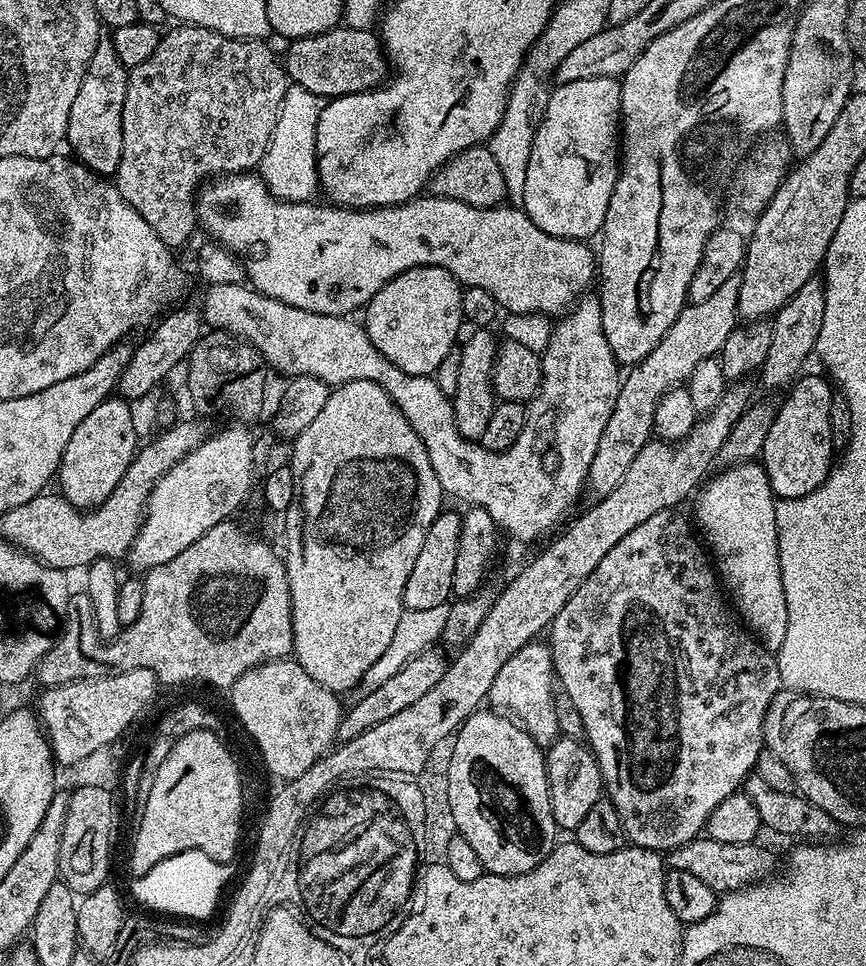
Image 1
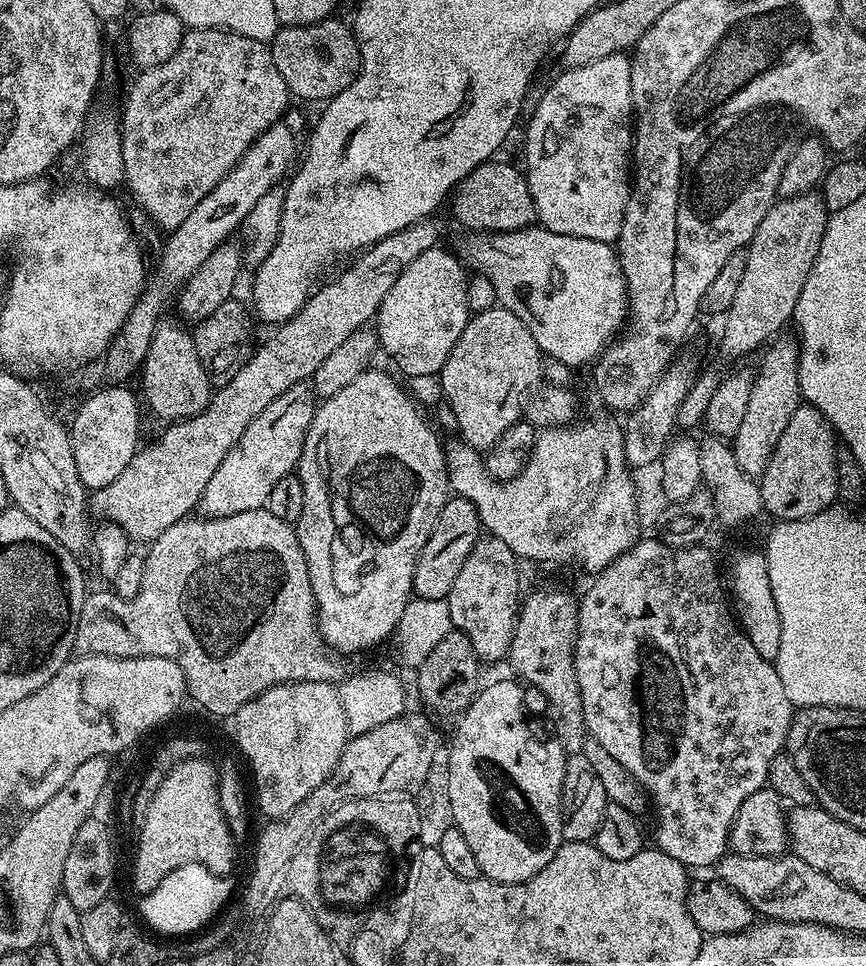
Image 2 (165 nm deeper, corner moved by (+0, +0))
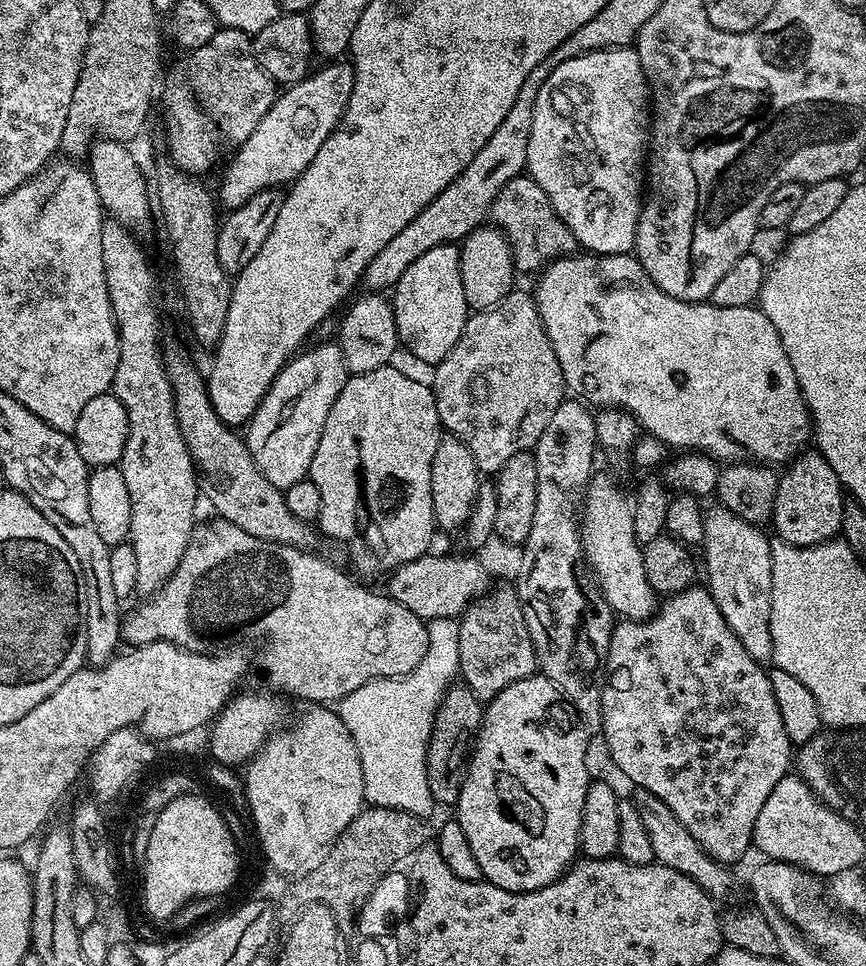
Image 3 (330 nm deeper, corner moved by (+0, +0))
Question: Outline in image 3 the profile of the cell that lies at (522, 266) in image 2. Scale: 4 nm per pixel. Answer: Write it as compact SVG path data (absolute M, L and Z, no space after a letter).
M632 254L562 256L543 269L538 279L540 281L536 284L536 292L534 291L536 309L550 338L550 346L554 346L558 366L562 366L564 383L569 393L584 392L583 399L589 405L596 404L597 409L621 408L623 412L629 412L647 435L658 438L663 444L668 445L669 449L695 450L717 462L744 462L751 458L755 463L765 466L784 466L796 459L801 449L807 445L804 444L807 440L809 443L814 432L812 418L808 415L808 407L804 405L804 396L800 392L794 366L790 366L790 358L786 358L786 350L778 338L778 330L774 330L774 322L770 322L770 318L759 307L718 306L711 302L691 304L678 298L670 298L670 294L654 286L646 270Z

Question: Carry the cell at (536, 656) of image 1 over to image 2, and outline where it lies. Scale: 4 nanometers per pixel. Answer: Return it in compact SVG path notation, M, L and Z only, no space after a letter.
M540 588L529 596L527 593L516 617L514 638L506 657L507 663L512 663L513 670L517 672L515 675L525 685L529 689L537 688L552 703L556 711L555 735L568 750L583 749L586 739L582 694L578 690L578 674L574 670L577 607L577 597L560 588Z

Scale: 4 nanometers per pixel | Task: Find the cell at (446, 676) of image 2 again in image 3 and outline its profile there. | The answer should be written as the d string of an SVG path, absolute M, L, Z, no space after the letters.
M452 686L437 706L432 733L426 750L428 785L433 801L440 806L455 805L464 785L466 765L476 742L476 733L484 721L485 705L473 692L463 686Z

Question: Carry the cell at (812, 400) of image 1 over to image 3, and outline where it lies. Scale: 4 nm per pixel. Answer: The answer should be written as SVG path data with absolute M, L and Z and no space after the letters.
M804 450L787 465L788 472L778 476L778 490L774 498L774 510L770 521L776 527L775 535L796 547L810 547L826 543L841 535L842 514L846 503L844 487L840 485L834 466L826 462L819 450Z

